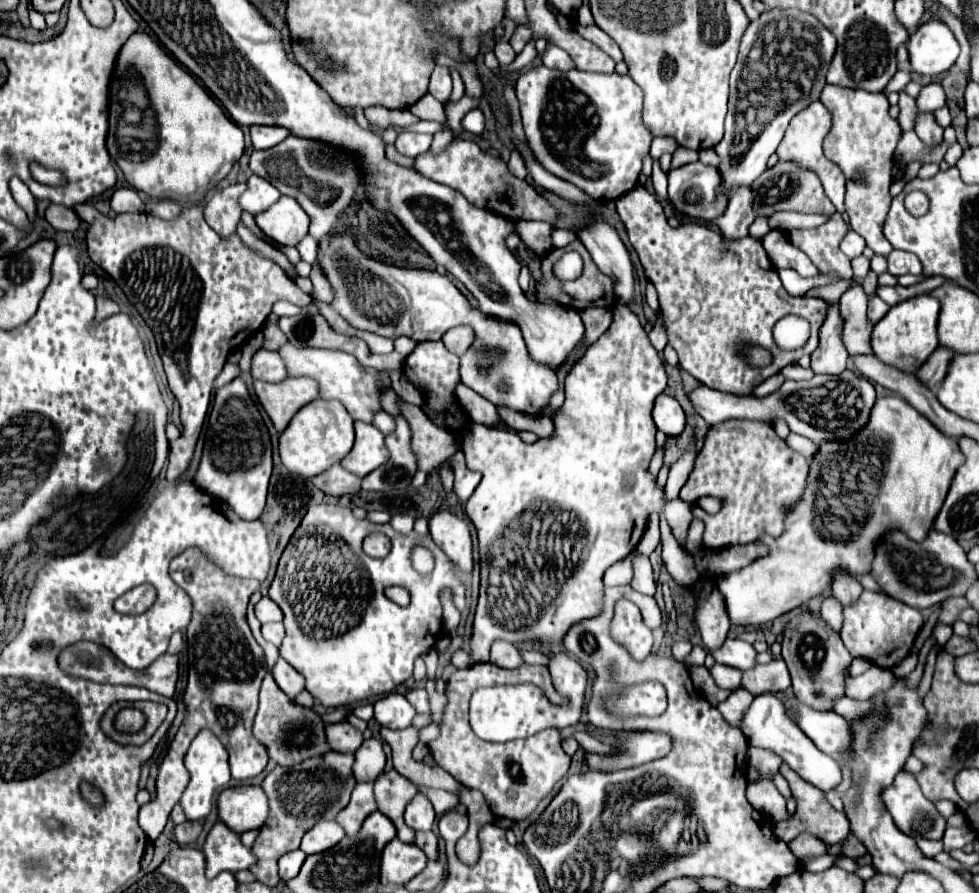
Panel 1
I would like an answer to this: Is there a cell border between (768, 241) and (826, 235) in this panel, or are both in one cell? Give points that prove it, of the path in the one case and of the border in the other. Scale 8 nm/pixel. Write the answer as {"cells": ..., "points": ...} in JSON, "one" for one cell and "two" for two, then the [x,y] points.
{"cells":"two","points":[[786,233],[792,245],[795,245],[808,255],[811,262],[818,268],[819,274]]}

